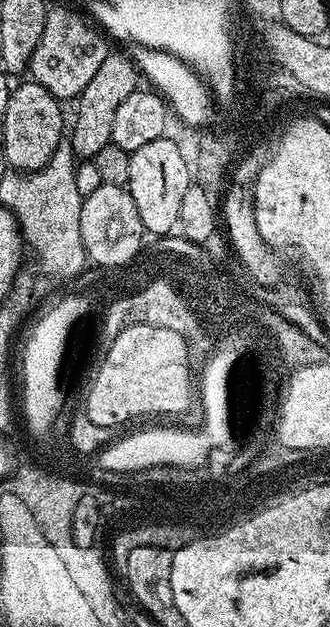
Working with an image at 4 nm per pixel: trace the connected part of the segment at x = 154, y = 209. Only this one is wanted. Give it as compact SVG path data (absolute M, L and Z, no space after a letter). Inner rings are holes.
M168 138L150 141L150 145L142 145L142 149L131 152L127 189L130 197L134 197L134 205L138 205L138 217L142 217L142 225L149 236L167 236L176 227L178 208L182 206L182 196L189 185L186 159L174 141Z

